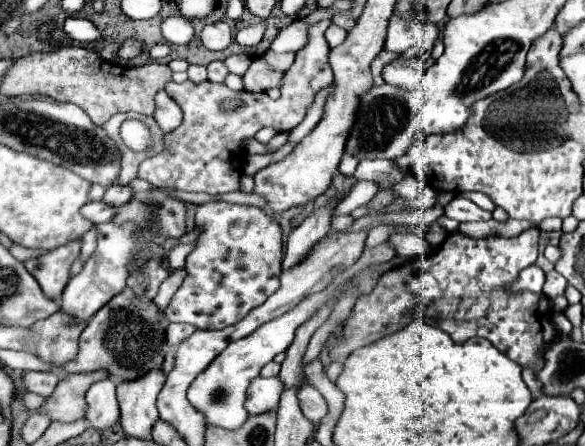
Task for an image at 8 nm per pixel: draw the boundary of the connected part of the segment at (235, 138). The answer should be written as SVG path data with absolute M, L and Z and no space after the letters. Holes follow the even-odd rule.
M322 20L314 26L310 26L308 30L308 44L296 54L296 62L286 70L286 76L284 76L284 84L282 84L282 96L278 100L272 100L268 98L266 92L260 92L260 94L254 94L254 92L232 92L226 84L214 84L214 82L182 82L182 84L176 84L176 82L168 82L166 84L166 92L168 96L182 108L184 112L184 122L174 130L174 132L168 132L164 136L164 152L158 154L158 156L152 156L152 158L146 158L140 168L138 168L138 178L144 178L148 180L152 186L162 186L162 188L170 188L170 190L182 190L182 192L204 192L204 194L210 194L210 196L218 196L218 194L226 194L226 192L236 192L240 190L240 176L242 176L242 162L246 158L246 154L242 156L242 140L246 138L254 138L254 134L264 128L264 126L270 126L274 130L292 130L296 128L304 116L306 116L306 110L308 106L314 102L314 96L318 90L322 90L324 86L332 84L334 76L332 76L332 68L328 64L328 44L324 40L324 32L326 28L332 24L332 20ZM224 100L240 100L242 106L236 108L236 110L224 110L222 102Z

